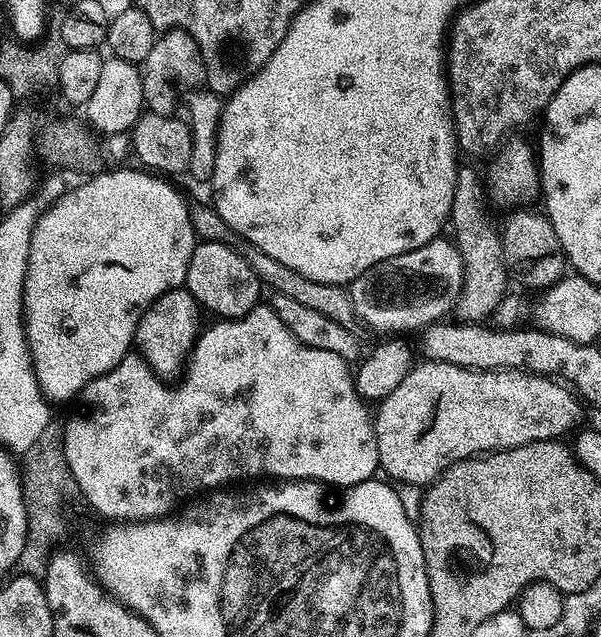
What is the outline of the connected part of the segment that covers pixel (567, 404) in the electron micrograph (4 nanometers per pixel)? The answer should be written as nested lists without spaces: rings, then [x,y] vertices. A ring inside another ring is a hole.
[[[428,360],[422,361],[422,363],[422,366],[421,363],[414,365],[413,370],[403,380],[403,384],[399,384],[399,388],[395,388],[395,392],[391,392],[386,398],[380,399],[378,406],[381,407],[375,410],[373,427],[377,433],[377,443],[379,444],[380,469],[382,471],[386,470],[390,474],[388,477],[394,483],[410,482],[413,486],[422,485],[421,487],[424,487],[426,484],[435,481],[446,468],[454,466],[455,463],[463,461],[464,458],[476,458],[494,450],[509,450],[512,446],[522,446],[532,442],[557,440],[565,436],[561,434],[567,433],[568,430],[572,431],[577,426],[573,418],[579,423],[582,421],[582,403],[573,406],[573,401],[578,398],[578,395],[566,383],[556,377],[531,374],[527,370],[464,370],[455,364],[443,364],[442,362],[430,362]]]

